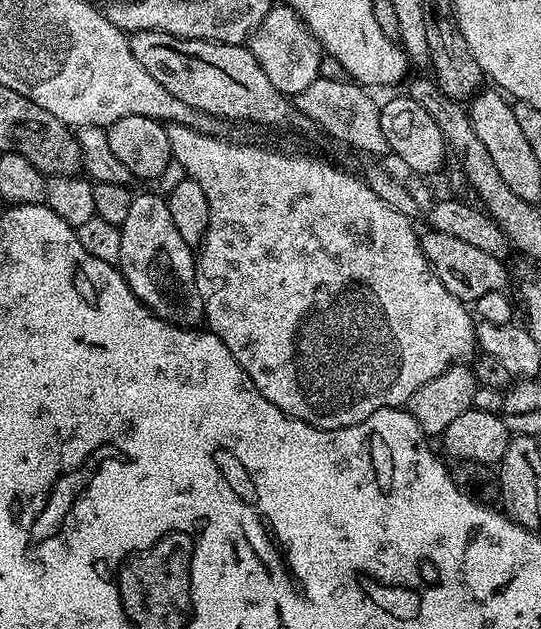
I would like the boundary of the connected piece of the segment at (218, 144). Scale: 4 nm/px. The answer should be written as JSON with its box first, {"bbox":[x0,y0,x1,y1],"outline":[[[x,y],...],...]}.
{"bbox":[167,124,477,428],"outline":[[[169,124],[167,130],[175,163],[184,167],[185,177],[202,186],[209,202],[209,226],[196,261],[196,285],[202,294],[207,331],[222,338],[226,350],[234,354],[238,366],[242,366],[250,382],[258,386],[260,399],[268,401],[271,407],[315,428],[354,426],[383,408],[407,405],[410,394],[414,394],[418,386],[430,382],[430,378],[438,378],[450,365],[471,361],[477,355],[476,324],[469,305],[442,286],[426,254],[422,254],[420,236],[412,229],[413,221],[382,202],[359,175],[351,176],[324,160],[291,156],[260,144],[223,140],[220,134],[200,132],[185,124]]]}

